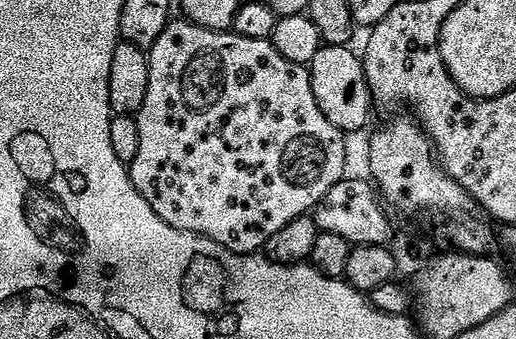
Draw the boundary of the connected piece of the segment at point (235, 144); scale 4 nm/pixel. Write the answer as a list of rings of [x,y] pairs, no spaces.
[[[185,18],[171,19],[167,24],[164,34],[160,34],[160,38],[156,38],[156,42],[148,49],[150,58],[150,69],[148,70],[148,98],[144,98],[144,106],[138,111],[136,117],[138,121],[138,129],[140,130],[140,151],[136,154],[134,161],[128,166],[130,177],[136,186],[136,190],[140,190],[140,194],[144,198],[144,202],[148,202],[148,206],[152,206],[152,210],[156,210],[156,214],[164,222],[168,222],[168,226],[172,226],[181,232],[191,232],[197,236],[208,238],[212,242],[216,242],[220,246],[224,246],[228,250],[232,250],[236,254],[245,256],[247,254],[258,254],[269,245],[272,238],[276,238],[276,234],[280,234],[280,230],[284,230],[284,226],[288,226],[296,218],[313,213],[319,202],[326,197],[328,190],[332,190],[332,186],[336,186],[347,175],[346,172],[346,140],[347,137],[336,126],[332,126],[332,122],[328,122],[328,118],[324,118],[324,114],[320,110],[320,106],[316,102],[316,94],[312,94],[312,82],[310,81],[309,67],[297,64],[296,62],[288,62],[284,58],[284,54],[280,54],[276,50],[276,46],[270,40],[257,40],[256,38],[244,38],[237,36],[233,30],[228,32],[213,32],[207,28],[201,28],[195,24],[190,24]]]

